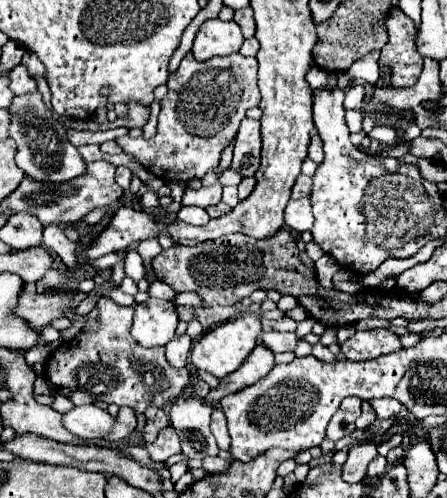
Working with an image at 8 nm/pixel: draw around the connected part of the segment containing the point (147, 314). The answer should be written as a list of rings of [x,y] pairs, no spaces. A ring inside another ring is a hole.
[[[147,298],[135,306],[131,336],[145,348],[165,346],[175,336],[177,322],[177,308],[171,300]]]

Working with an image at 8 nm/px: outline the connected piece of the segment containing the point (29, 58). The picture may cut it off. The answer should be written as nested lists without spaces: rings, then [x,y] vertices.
[[[25,52],[25,56],[23,56],[23,60],[21,60],[23,64],[25,64],[25,68],[29,70],[29,74],[35,78],[35,76],[45,76],[45,66],[43,66],[43,62],[33,54],[33,52]]]

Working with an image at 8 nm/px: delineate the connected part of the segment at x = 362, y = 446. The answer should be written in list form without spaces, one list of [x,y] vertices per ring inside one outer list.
[[[363,440],[349,450],[349,458],[343,464],[343,480],[347,482],[361,482],[365,478],[369,462],[377,456],[377,442]]]

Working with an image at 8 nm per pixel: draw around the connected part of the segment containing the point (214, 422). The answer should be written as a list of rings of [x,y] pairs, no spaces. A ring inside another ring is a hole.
[[[215,408],[215,410],[213,410],[213,416],[211,416],[211,432],[213,432],[213,436],[217,438],[217,446],[219,446],[221,450],[229,450],[231,438],[229,438],[227,420],[225,420],[225,414],[223,414],[221,408]]]

